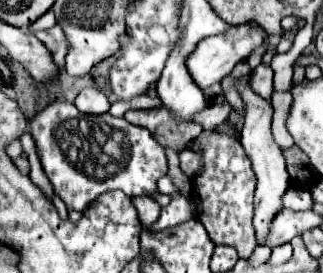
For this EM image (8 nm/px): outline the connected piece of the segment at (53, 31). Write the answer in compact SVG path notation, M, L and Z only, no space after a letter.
M56 24L50 30L40 30L40 32L34 32L34 34L36 34L38 40L42 40L46 44L46 48L50 50L50 54L52 54L54 62L58 64L58 68L62 68L64 66L64 56L66 56L66 50L68 50L62 28Z

